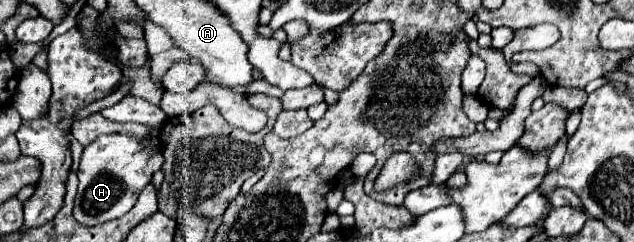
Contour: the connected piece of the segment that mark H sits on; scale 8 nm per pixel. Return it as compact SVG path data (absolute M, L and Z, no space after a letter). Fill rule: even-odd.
M104 134L84 148L78 168L78 194L74 202L74 218L84 226L98 226L120 218L132 210L140 192L152 180L152 174L162 168L160 152L144 152L140 142L126 134Z

